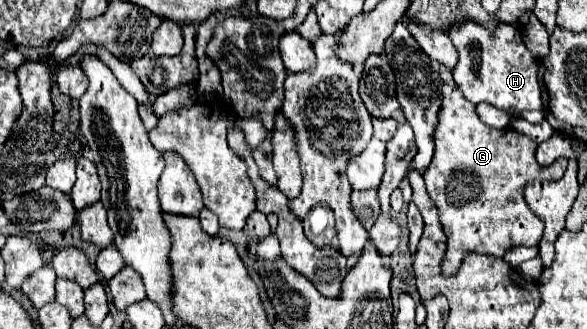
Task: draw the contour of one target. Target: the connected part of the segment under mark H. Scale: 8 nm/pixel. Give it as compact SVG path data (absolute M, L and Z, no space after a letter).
M464 22L452 26L448 30L448 36L454 42L460 56L458 66L452 74L458 84L458 90L464 94L466 100L474 104L486 102L514 114L520 114L524 110L542 110L538 60L524 46L524 40L518 34L516 26L500 24L494 36L490 36L490 32L484 26L476 22Z

